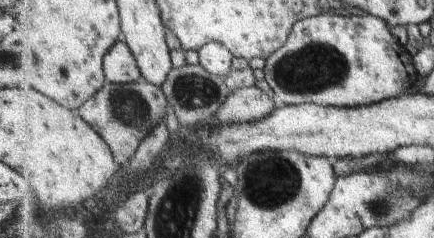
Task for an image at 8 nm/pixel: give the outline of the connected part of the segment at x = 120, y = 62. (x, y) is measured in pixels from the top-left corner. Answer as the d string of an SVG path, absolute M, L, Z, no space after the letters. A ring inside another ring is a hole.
M119 39L105 55L105 73L109 82L128 84L143 79L137 58L124 39Z

